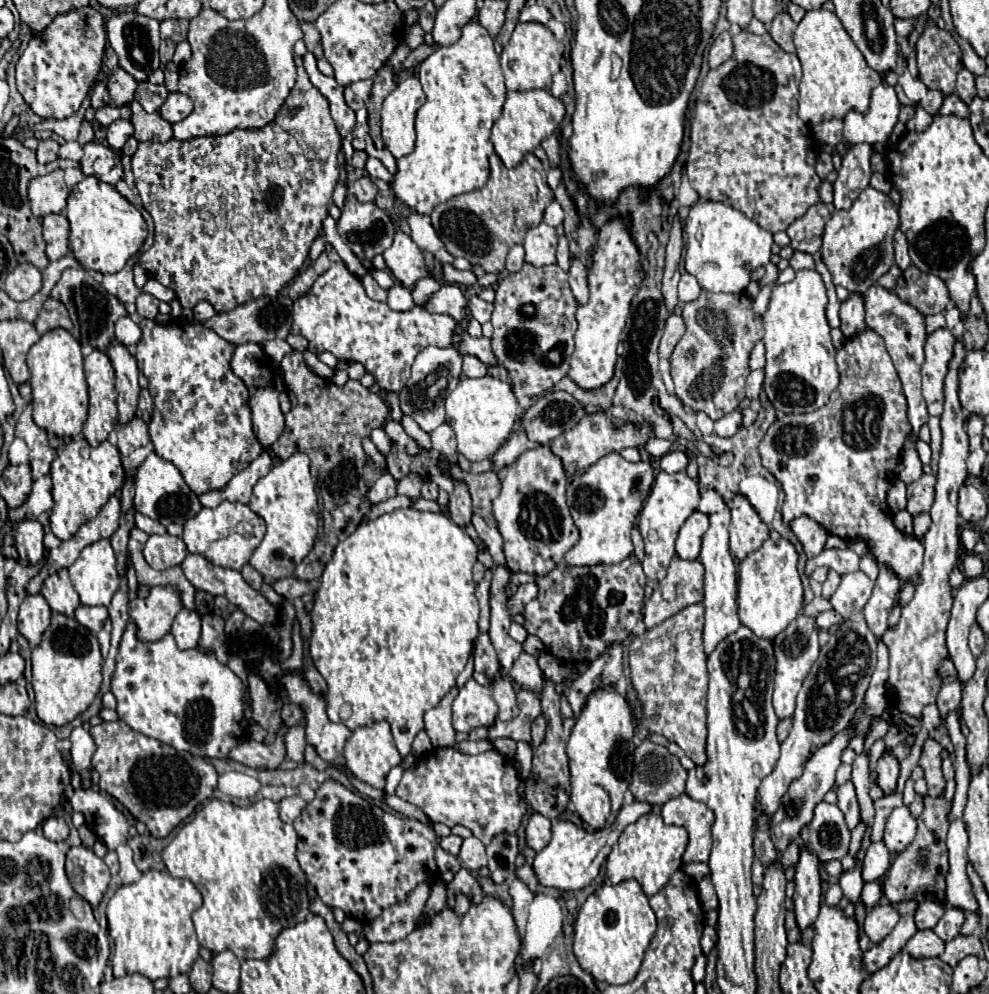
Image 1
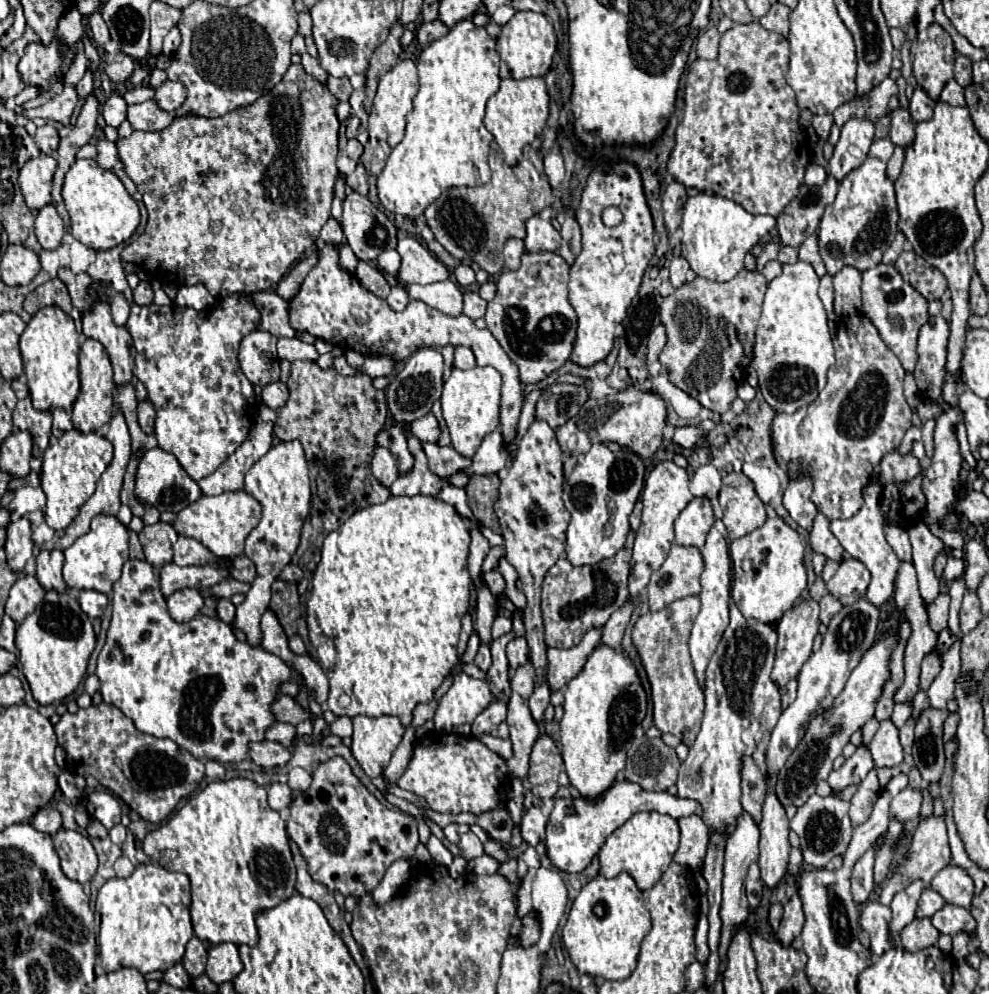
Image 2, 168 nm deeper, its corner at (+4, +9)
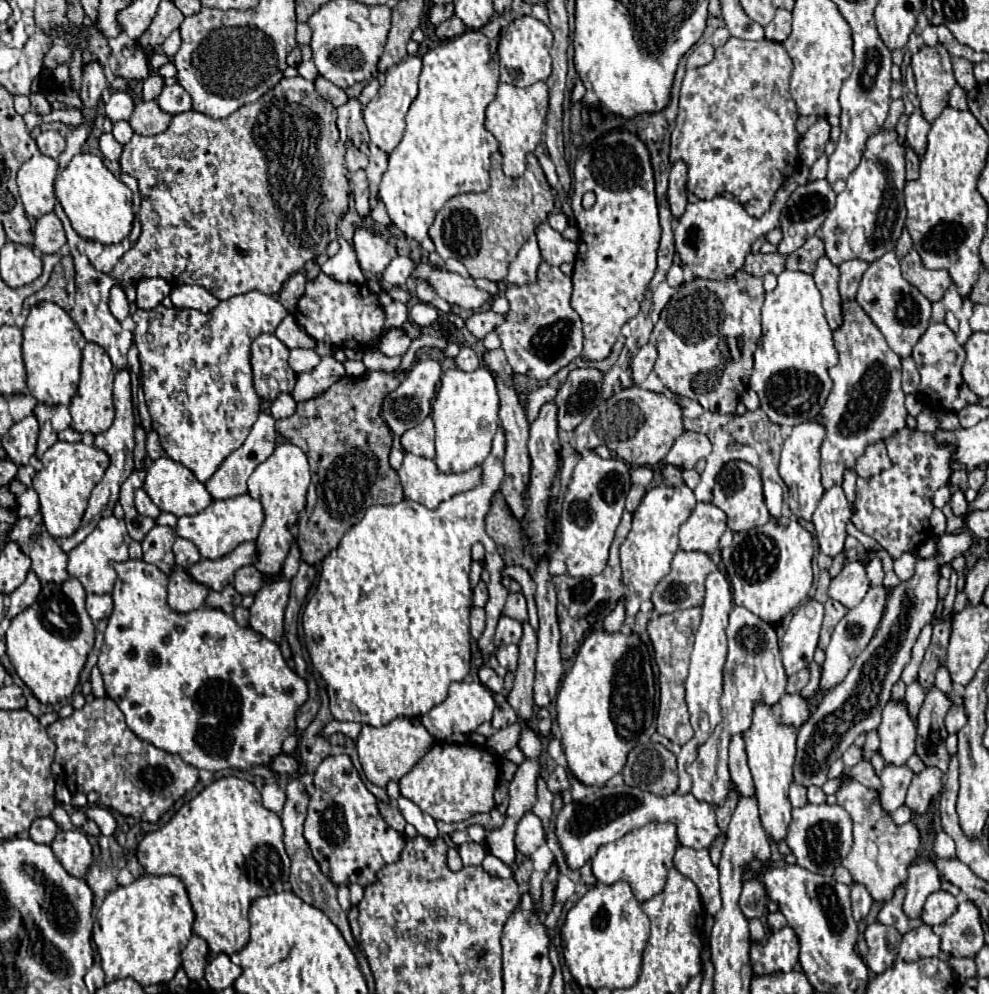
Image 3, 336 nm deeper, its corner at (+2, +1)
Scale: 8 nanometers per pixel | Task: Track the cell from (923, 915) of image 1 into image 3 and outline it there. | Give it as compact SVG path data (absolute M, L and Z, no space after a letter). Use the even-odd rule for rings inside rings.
M936 891L924 903L922 921L930 927L944 923L956 911L956 907L958 907L958 901L956 901L954 895L946 893L946 891Z

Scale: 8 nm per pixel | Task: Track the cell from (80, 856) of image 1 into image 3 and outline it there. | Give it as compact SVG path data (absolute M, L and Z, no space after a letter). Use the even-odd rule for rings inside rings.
M58 831L52 841L52 851L62 863L62 867L78 879L84 879L92 865L92 847L84 833L80 831Z

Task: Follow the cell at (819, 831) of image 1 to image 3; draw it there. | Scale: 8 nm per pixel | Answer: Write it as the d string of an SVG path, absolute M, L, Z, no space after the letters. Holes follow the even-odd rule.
M806 803L804 807L792 811L792 823L786 843L798 859L800 867L806 867L808 871L814 871L818 875L832 875L832 871L842 863L852 847L850 815L838 805Z

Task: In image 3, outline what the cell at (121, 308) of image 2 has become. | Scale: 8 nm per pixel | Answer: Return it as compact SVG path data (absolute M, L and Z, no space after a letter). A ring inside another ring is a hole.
M112 287L110 291L110 311L118 321L124 321L130 315L130 303L122 287Z

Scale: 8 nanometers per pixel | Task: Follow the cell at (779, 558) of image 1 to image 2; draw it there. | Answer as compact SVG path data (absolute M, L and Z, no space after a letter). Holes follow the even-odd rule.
M778 515L766 519L766 523L752 533L734 539L730 543L730 559L734 569L732 599L744 617L776 623L806 589L804 539Z

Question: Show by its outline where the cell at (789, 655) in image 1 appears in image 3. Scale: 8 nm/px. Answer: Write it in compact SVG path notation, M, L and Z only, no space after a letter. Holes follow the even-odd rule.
M808 599L804 605L800 605L780 641L780 653L786 675L794 675L802 671L808 661L812 661L814 651L818 647L818 635L820 625L824 617L824 605Z

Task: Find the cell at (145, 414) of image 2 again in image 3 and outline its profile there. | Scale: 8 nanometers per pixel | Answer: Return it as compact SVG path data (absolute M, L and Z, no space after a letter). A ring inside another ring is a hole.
M148 431L148 435L146 435L146 451L148 451L148 457L152 461L164 455L164 449L160 445L160 439L158 439L158 433L156 431Z

